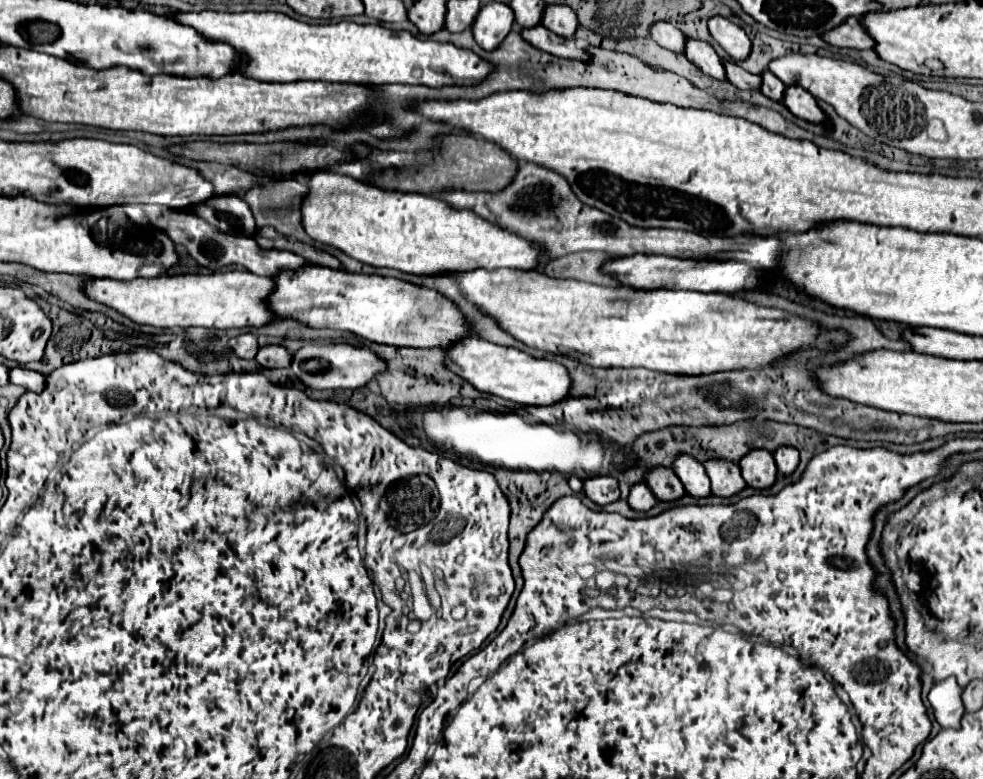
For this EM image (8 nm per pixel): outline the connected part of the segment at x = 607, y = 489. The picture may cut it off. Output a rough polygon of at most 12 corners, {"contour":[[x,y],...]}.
{"contour":[[612,476],[584,480],[584,492],[600,506],[620,500]]}

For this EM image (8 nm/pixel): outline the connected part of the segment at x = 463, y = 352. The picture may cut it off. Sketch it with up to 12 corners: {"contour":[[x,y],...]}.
{"contour":[[476,336],[446,366],[480,392],[526,406],[566,400],[556,360]]}

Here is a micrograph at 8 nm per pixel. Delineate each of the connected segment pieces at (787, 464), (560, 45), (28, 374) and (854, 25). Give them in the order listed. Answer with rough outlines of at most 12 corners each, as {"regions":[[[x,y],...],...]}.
{"regions":[[[778,448],[774,460],[782,476],[790,476],[798,462],[798,450]],[[542,24],[520,30],[534,48],[560,58],[588,60],[588,52],[574,46]],[[12,368],[10,382],[40,392],[46,376],[28,368]],[[858,18],[822,36],[838,48],[870,50],[874,40]]]}

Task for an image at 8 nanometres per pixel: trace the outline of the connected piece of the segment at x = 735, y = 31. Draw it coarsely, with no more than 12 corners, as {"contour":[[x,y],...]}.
{"contour":[[722,16],[708,20],[712,38],[734,58],[750,54],[746,32]]}

